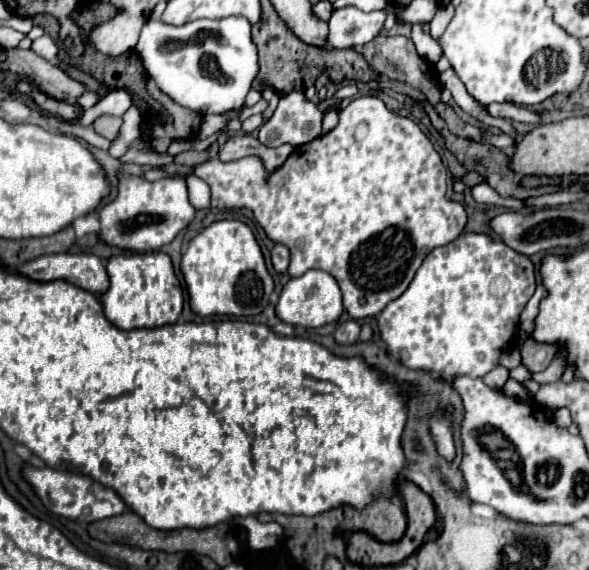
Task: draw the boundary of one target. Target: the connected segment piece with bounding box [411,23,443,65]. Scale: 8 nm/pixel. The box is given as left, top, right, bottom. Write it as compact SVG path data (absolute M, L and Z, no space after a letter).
M419 23L413 25L413 35L411 35L411 39L413 39L415 47L417 47L417 53L419 53L425 61L429 61L429 63L435 65L435 63L443 57L443 49L441 49L439 41L435 41L431 35L423 33Z

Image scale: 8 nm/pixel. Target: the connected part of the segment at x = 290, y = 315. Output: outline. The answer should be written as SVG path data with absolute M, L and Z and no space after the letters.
M311 269L305 275L291 279L283 287L275 311L277 311L279 319L283 319L285 323L301 325L301 327L321 327L321 325L333 323L341 317L341 313L343 313L341 289L331 273L321 271L321 269Z

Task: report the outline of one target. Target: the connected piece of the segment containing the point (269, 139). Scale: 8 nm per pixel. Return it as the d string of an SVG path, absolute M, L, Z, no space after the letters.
M293 91L293 93L281 97L273 117L261 125L257 139L267 147L279 147L285 143L303 145L321 135L321 117L323 117L323 113L317 109L315 103L305 99L304 91Z

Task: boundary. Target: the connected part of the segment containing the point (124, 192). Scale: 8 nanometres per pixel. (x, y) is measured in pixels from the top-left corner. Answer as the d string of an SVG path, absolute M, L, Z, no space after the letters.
M117 173L117 197L99 211L99 239L111 247L125 251L155 251L175 239L195 217L195 209L187 199L185 179L159 179L149 183L143 175Z

